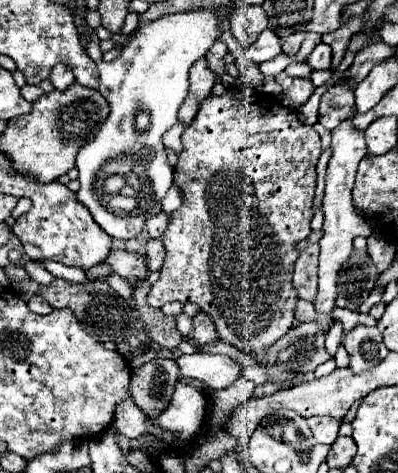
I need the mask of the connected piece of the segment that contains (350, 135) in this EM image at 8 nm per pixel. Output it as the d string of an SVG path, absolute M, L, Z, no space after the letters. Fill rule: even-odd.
M355 112L341 122L341 126L337 126L335 130L331 130L331 158L327 164L327 178L325 178L325 196L323 196L323 214L325 214L325 222L323 222L323 238L319 240L321 246L321 256L319 256L319 290L317 290L317 298L313 302L317 318L315 322L319 324L319 332L315 336L325 336L327 330L331 328L333 322L333 308L335 308L335 298L337 298L337 276L345 264L345 260L349 260L351 252L353 252L353 238L359 234L371 234L371 226L357 214L353 202L351 202L351 190L355 184L355 174L357 174L357 166L361 162L361 158L367 154L367 146L365 146L365 138L363 132L353 128L353 116Z

